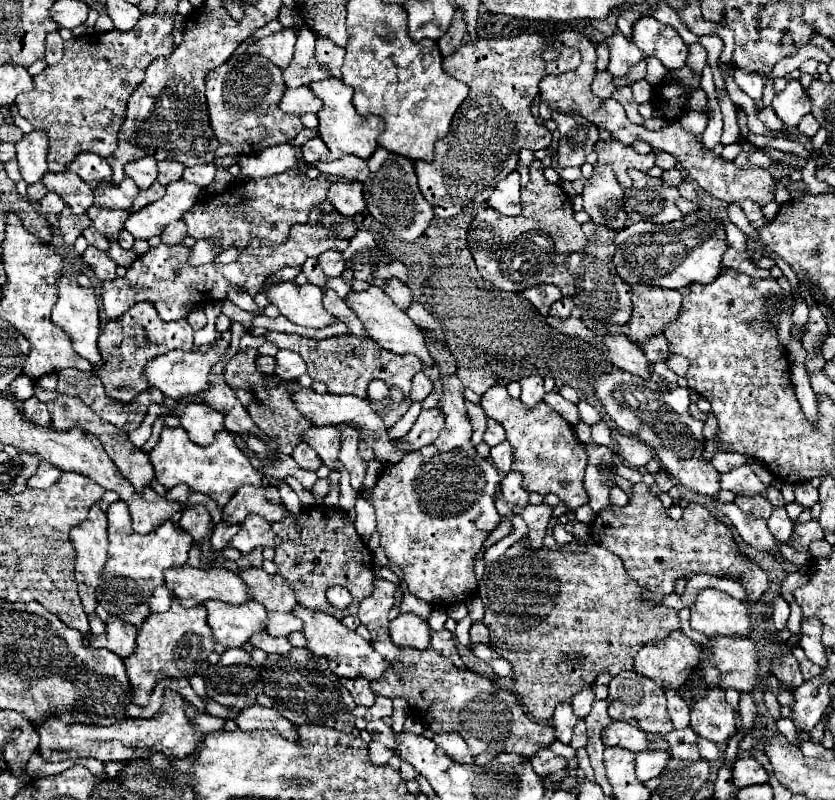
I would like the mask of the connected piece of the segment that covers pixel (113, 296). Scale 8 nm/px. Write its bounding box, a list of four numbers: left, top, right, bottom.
[101,222,347,322]

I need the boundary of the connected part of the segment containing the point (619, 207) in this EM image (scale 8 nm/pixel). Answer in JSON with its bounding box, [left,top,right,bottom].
[581,166,627,232]

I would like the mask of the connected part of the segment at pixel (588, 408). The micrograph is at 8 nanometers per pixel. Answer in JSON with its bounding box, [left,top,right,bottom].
[577,402,601,426]

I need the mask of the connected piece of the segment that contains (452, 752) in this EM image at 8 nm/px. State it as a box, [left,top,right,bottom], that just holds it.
[433,734,475,764]

